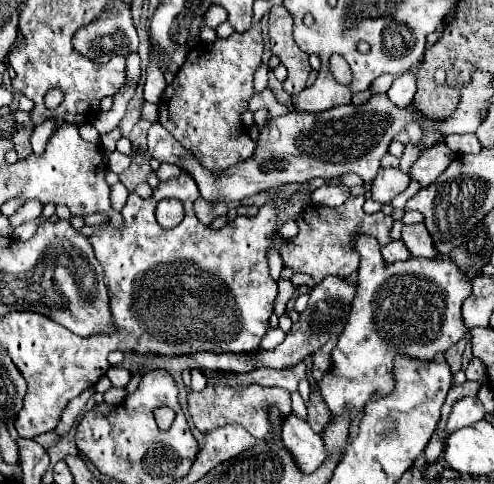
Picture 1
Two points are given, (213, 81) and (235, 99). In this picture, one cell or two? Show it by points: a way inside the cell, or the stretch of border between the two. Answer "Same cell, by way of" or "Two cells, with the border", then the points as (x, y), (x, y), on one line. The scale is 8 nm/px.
Same cell, by way of (226, 85)

